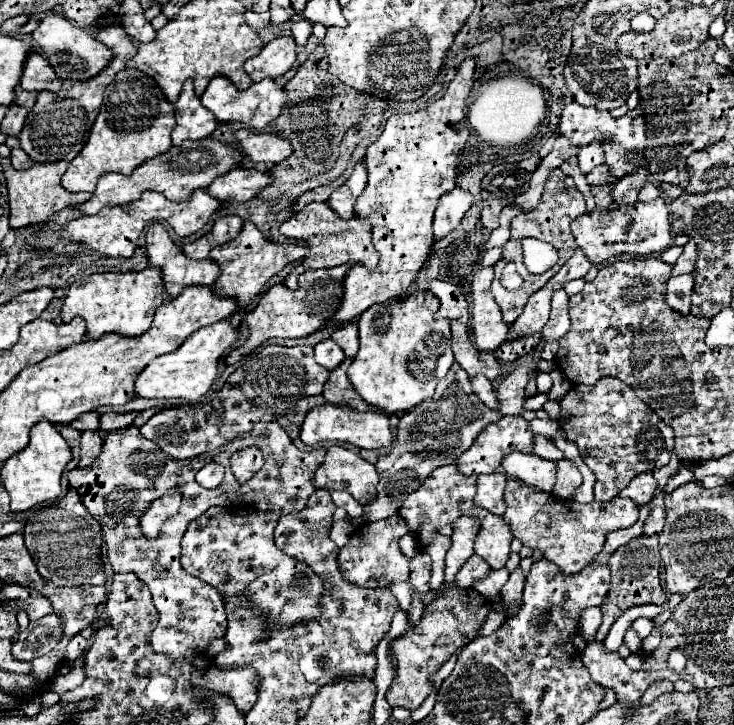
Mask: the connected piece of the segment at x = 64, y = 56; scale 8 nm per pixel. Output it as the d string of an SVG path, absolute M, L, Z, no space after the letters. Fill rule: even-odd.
M47 12L39 18L39 26L31 34L31 38L33 38L33 44L37 48L41 48L39 52L51 62L57 76L63 80L65 78L87 80L87 78L99 74L109 64L109 60L113 58L113 52L105 44L97 42L85 28L73 24L71 20L55 14L55 12Z

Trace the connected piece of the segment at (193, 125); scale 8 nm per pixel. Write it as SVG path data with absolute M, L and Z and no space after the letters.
M187 80L183 84L181 96L175 102L175 112L177 126L171 132L175 146L183 140L207 138L217 128L217 120L213 120L213 114L201 104L199 96L195 94L193 80Z

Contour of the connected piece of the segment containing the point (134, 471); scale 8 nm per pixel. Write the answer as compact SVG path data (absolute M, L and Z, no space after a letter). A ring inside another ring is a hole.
M129 426L105 436L101 456L97 456L89 468L73 468L67 474L69 484L79 492L83 506L101 524L107 558L113 572L133 572L149 586L153 602L159 610L159 624L151 634L151 648L171 660L199 654L189 650L205 650L211 638L225 636L227 630L225 604L219 592L197 576L191 576L181 566L181 536L193 518L201 516L209 506L219 506L215 500L217 490L221 492L223 486L227 488L225 476L221 486L215 490L205 490L195 482L195 472L209 460L227 466L231 454L233 450L223 450L215 456L205 454L191 460L173 460L171 456L165 456L157 444L141 436L137 426ZM175 484L183 488L181 512L177 518L165 522L161 530L163 536L159 540L147 540L139 530L139 516L153 502L153 498L163 496L165 490Z

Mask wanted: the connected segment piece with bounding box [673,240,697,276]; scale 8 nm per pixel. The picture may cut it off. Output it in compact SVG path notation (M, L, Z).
M689 240L683 248L683 254L679 256L679 260L673 266L673 276L693 272L693 268L695 268L695 250L697 250L697 246L693 244L693 240Z

